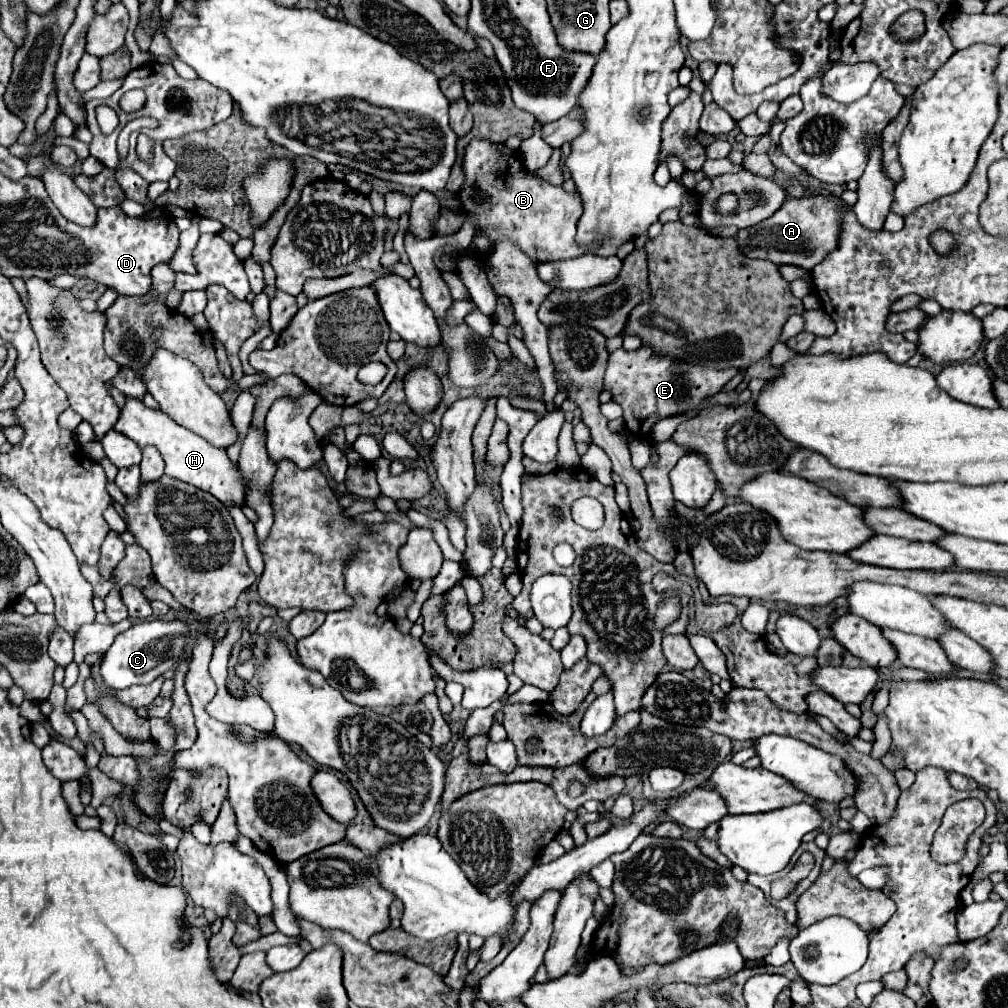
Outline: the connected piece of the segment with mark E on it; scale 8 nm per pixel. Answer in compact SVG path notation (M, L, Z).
M645 345L629 352L620 348L609 355L602 390L608 390L612 400L624 408L624 422L630 434L650 436L658 420L706 408L706 400L718 394L738 372L738 368L698 368L671 363L671 359L658 356Z

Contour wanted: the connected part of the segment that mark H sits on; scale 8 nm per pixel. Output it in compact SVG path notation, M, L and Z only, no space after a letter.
M126 398L126 404L120 410L120 418L114 430L132 438L140 448L144 448L146 444L156 446L164 456L168 476L178 478L186 484L192 484L204 492L210 492L214 498L218 498L226 506L240 506L240 508L246 506L246 482L242 480L242 472L238 464L234 464L228 458L226 450L214 448L198 434L170 420L170 416L162 414L160 410L146 408L138 398Z

